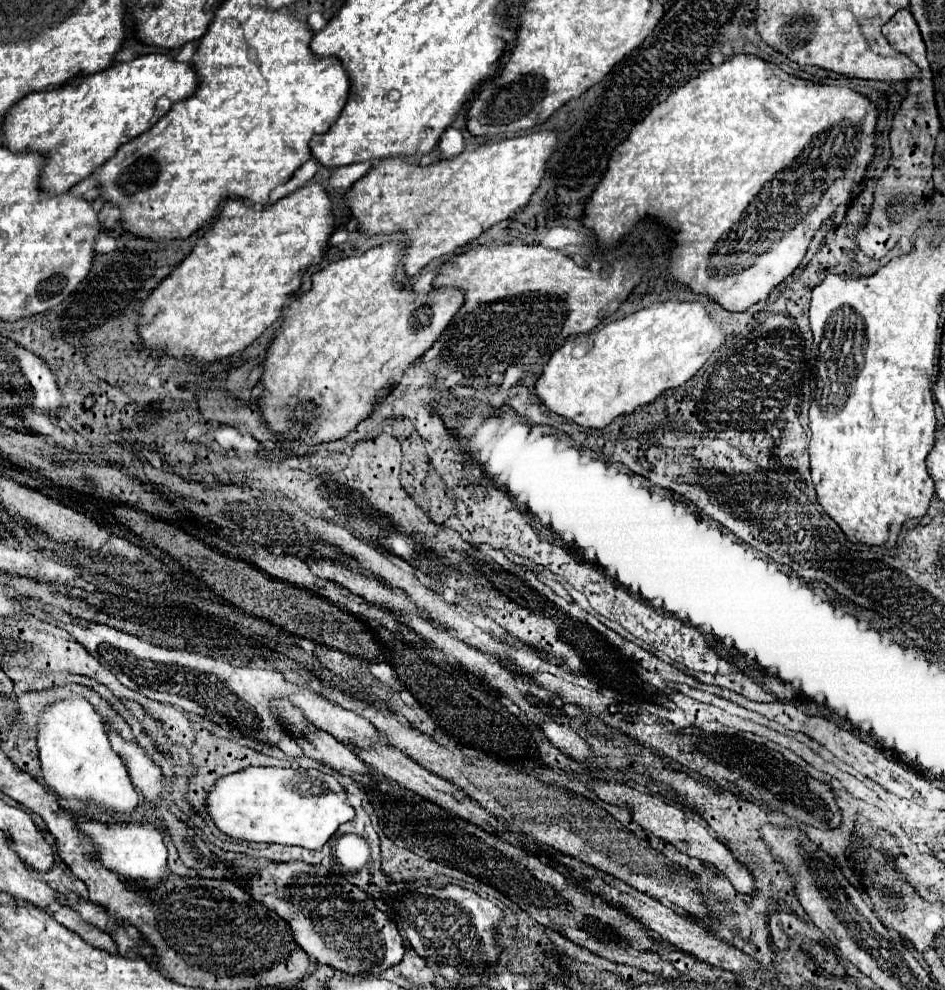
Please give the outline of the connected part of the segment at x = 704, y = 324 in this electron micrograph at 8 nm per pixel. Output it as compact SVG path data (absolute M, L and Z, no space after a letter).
M654 302L650 308L644 308L644 310L640 310L640 312L634 312L634 314L630 314L630 316L626 316L626 318L616 320L616 322L610 322L610 324L606 324L604 328L600 328L598 332L582 334L582 336L570 338L566 344L562 344L562 346L550 356L546 368L542 370L540 378L536 380L536 384L534 384L534 394L538 396L538 400L542 400L542 404L544 404L550 412L554 412L554 414L558 414L558 416L564 416L564 418L576 422L576 424L582 426L582 428L598 428L598 430L600 430L600 428L606 428L608 424L612 424L618 416L622 416L622 414L632 414L634 408L640 408L640 406L652 402L654 398L658 398L658 396L660 396L662 392L666 392L668 388L678 388L678 386L682 386L684 382L688 382L688 380L702 368L702 364L710 358L710 354L722 346L724 338L726 338L726 336L724 336L720 324L710 322L710 318L708 318L708 314L706 314L706 310L704 310L704 306L702 306L700 302Z

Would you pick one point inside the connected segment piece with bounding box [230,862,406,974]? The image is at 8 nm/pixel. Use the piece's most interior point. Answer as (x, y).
(334, 922)

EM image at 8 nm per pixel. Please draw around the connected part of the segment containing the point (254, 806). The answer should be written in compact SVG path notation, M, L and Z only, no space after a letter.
M250 766L246 770L222 776L216 780L212 790L206 794L206 812L214 820L216 828L238 840L246 842L272 842L302 848L320 848L338 830L340 824L354 818L354 808L346 804L346 790L336 782L334 776L320 770L294 770L294 768L264 768Z

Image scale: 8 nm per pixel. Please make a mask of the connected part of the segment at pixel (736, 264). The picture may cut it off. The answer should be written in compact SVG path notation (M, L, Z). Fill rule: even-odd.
M738 54L732 60L698 74L686 86L672 92L642 122L638 122L634 130L630 130L626 142L614 148L606 174L602 176L602 182L598 182L598 186L594 188L594 194L586 200L586 208L580 222L582 226L594 232L598 246L602 250L602 244L604 248L616 248L626 234L632 234L632 230L638 226L642 218L646 216L656 218L660 224L664 224L672 232L672 242L674 242L674 246L668 252L670 254L668 282L674 286L684 286L692 290L694 294L702 294L714 300L716 304L720 304L724 310L744 312L756 302L766 300L768 294L798 268L798 264L802 262L806 254L808 244L820 230L822 222L828 220L840 204L850 202L852 192L864 178L866 166L872 160L874 150L876 150L874 126L876 126L876 108L862 94L852 92L844 86L822 86L822 84L806 82L806 80L788 76L776 64L764 62L750 54Z

